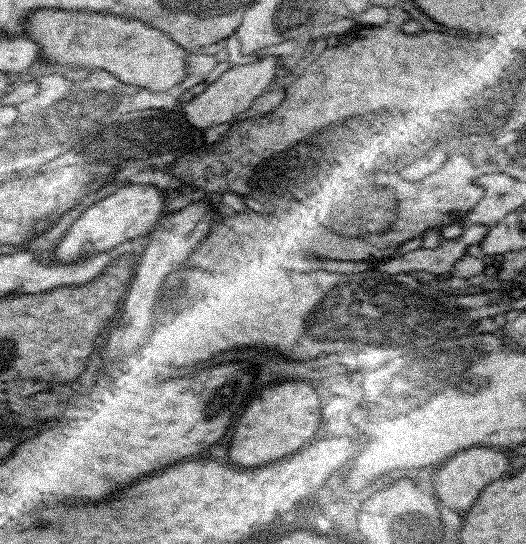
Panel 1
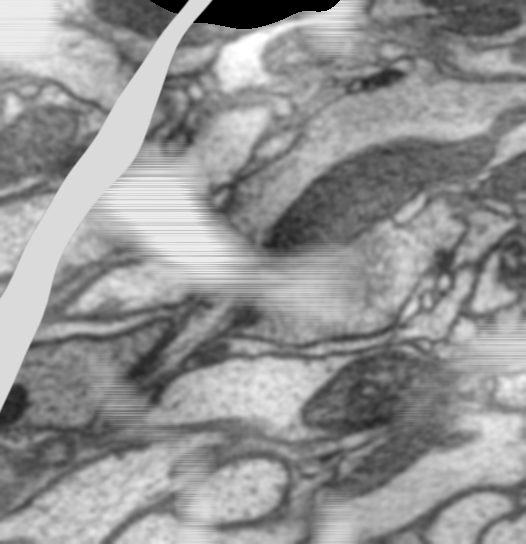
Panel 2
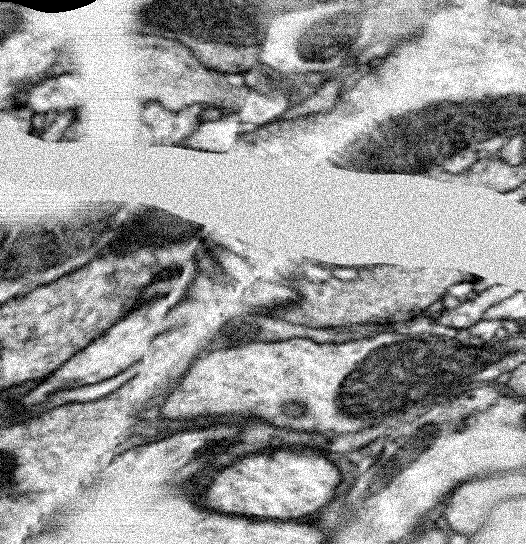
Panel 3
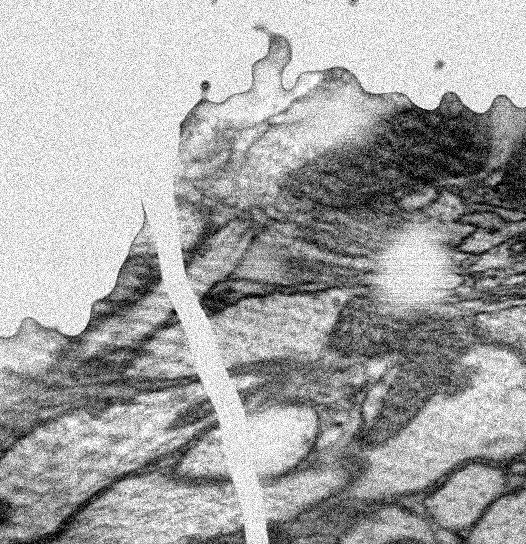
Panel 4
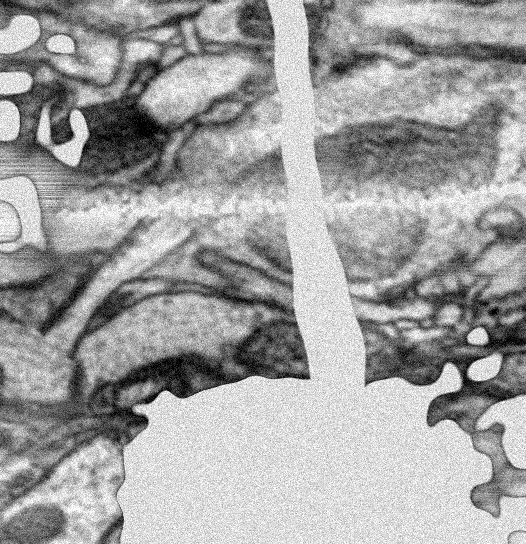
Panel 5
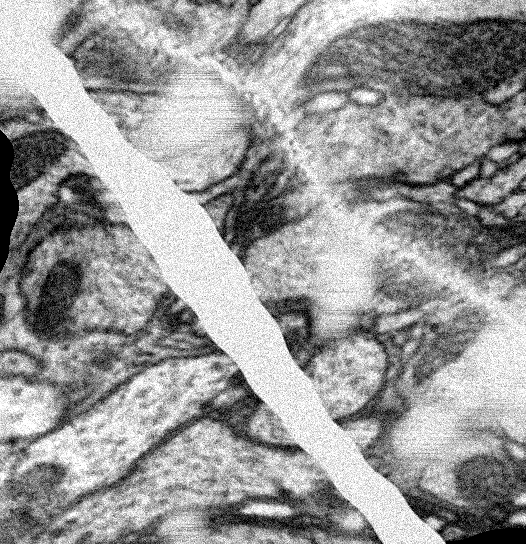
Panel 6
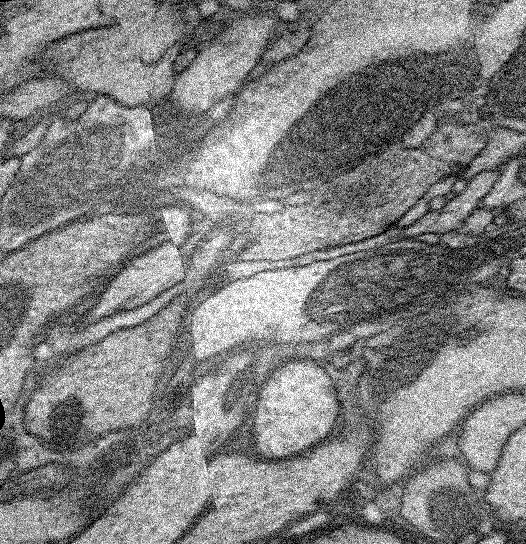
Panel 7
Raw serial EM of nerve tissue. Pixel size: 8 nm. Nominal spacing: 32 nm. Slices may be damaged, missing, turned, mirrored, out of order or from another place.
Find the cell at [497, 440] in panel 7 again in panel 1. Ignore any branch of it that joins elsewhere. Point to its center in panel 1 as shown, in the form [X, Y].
[457, 486]

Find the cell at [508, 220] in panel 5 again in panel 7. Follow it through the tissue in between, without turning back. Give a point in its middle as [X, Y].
[503, 143]

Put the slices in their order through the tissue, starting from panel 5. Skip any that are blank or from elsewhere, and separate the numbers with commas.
5, 4, 1, 2, 7, 6, 3

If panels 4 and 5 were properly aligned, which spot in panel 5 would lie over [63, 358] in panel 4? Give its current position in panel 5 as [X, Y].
[78, 391]

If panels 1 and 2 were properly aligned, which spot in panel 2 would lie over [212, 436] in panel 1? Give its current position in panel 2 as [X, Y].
[175, 487]

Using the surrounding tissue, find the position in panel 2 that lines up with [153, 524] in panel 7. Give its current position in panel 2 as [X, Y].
[79, 526]

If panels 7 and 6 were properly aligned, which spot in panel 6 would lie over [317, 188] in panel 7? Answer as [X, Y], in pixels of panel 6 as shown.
[385, 92]

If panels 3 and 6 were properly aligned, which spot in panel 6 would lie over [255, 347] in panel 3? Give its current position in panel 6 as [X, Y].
[288, 229]

